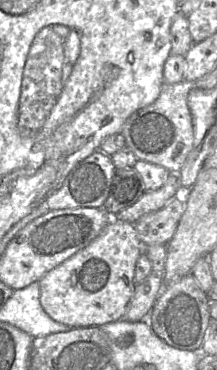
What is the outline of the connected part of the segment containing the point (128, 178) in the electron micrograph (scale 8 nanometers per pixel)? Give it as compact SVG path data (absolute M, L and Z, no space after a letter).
M134 167L116 168L109 195L102 208L108 215L114 216L133 205L144 192L143 179Z

